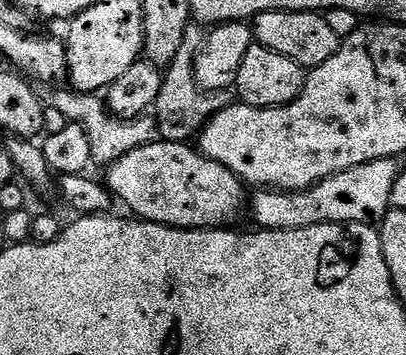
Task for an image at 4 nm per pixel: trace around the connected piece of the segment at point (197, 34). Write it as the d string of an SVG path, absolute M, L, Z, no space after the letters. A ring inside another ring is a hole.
M201 26L187 27L180 53L176 53L176 57L172 57L172 61L164 68L160 93L152 108L154 120L158 122L158 139L161 142L189 144L190 138L193 135L195 138L212 116L235 102L236 95L233 90L204 91L198 86L194 76L194 58L202 48L203 38L204 31Z

